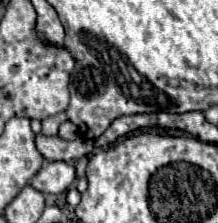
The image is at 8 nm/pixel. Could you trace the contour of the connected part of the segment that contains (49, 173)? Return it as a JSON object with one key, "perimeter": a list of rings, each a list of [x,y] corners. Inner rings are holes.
{"perimeter":[[[55,161],[55,163],[47,163],[33,179],[31,179],[31,187],[37,191],[67,191],[69,185],[75,181],[75,169],[71,163],[63,163],[63,161]]]}

